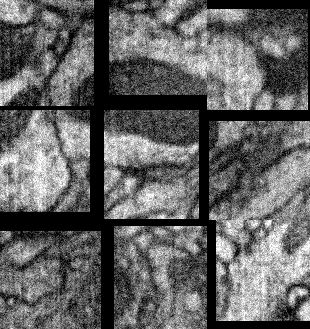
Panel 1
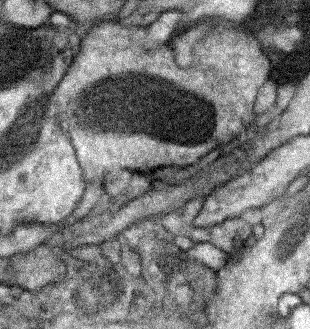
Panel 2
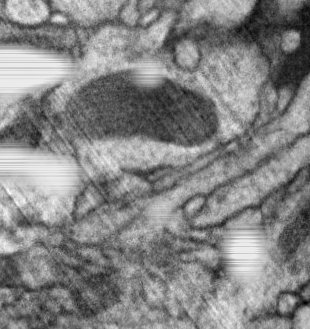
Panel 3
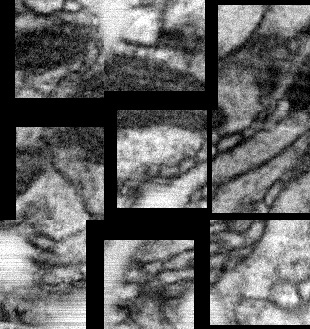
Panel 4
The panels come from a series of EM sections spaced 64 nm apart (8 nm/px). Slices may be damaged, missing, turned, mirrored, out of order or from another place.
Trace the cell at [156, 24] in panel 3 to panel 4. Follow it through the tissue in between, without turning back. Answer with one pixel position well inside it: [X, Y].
[140, 25]

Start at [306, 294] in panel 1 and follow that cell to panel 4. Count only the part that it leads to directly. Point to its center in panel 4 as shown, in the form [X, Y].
[286, 294]

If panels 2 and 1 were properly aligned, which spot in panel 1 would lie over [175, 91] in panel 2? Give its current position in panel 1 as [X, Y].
[180, 75]

